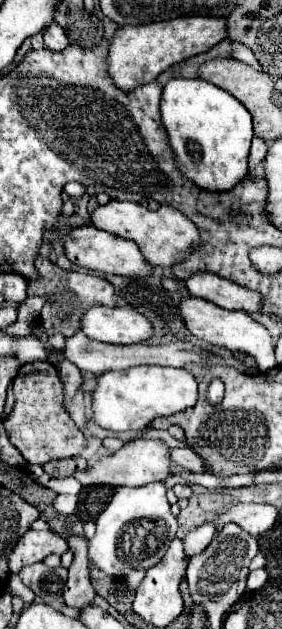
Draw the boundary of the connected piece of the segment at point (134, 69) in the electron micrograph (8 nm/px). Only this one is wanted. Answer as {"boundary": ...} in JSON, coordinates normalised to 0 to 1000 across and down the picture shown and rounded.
{"boundary":[[[631,27],[603,33],[539,35],[489,43],[426,43],[383,75],[383,113],[433,145],[546,129],[596,107],[723,84],[809,59],[794,27]]]}

